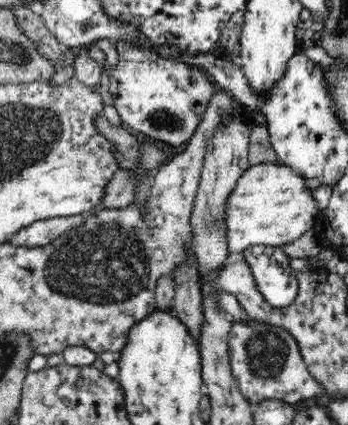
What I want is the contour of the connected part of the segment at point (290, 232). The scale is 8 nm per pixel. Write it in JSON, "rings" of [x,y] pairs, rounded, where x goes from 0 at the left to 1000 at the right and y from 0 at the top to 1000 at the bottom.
{"rings":[[[802,381],[718,388],[652,473],[655,588],[670,607],[681,607],[695,591],[730,576],[816,581],[894,536],[908,539],[922,508],[925,494],[902,468],[899,449],[851,400]]]}

